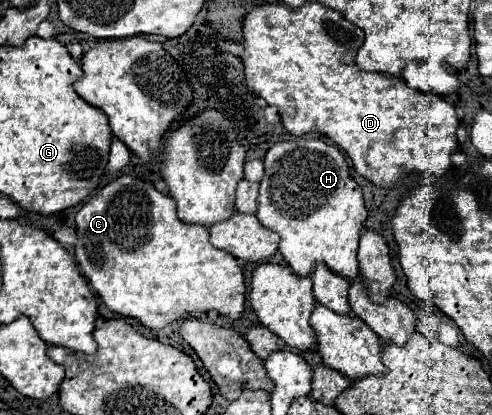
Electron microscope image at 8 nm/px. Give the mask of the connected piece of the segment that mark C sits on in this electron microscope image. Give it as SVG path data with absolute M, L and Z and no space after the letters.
M121 175L109 181L97 195L83 203L75 215L75 223L75 259L91 287L113 313L135 317L153 331L175 319L189 317L191 313L207 313L211 309L229 319L237 319L241 315L245 303L245 281L237 259L209 243L207 227L189 225L177 219L173 199L159 193L149 181L133 175Z

